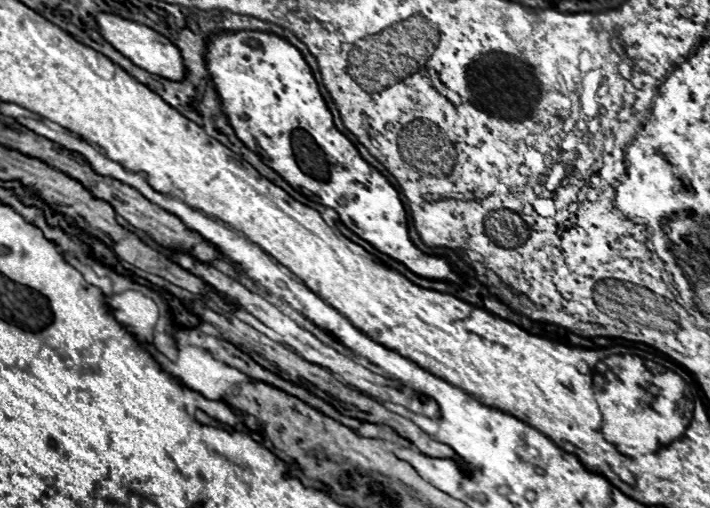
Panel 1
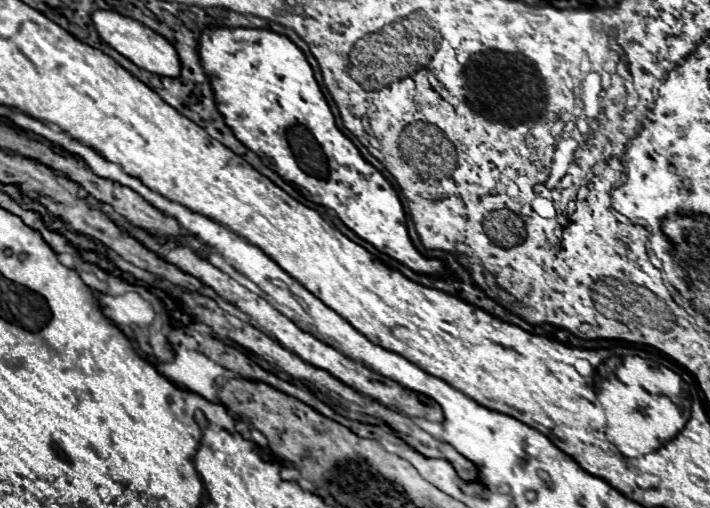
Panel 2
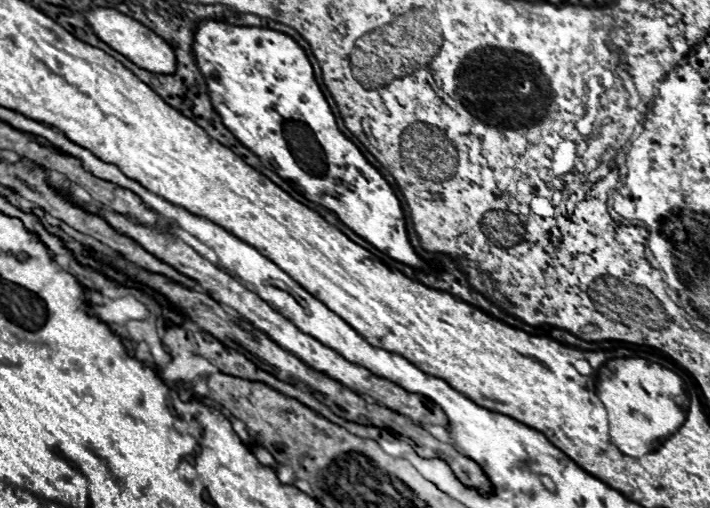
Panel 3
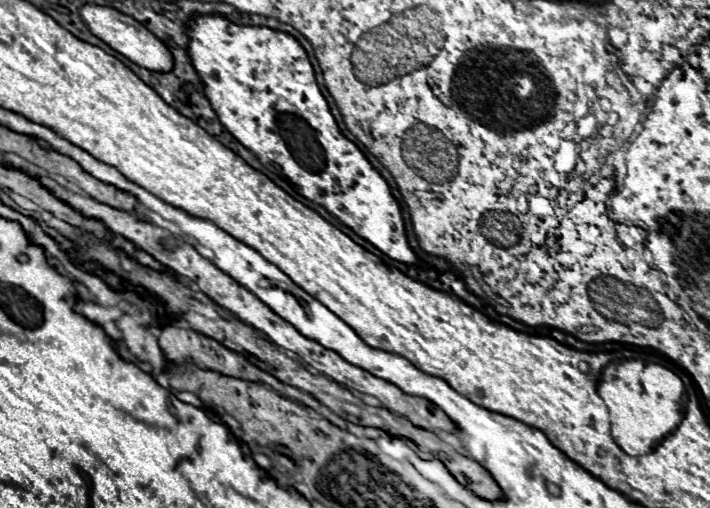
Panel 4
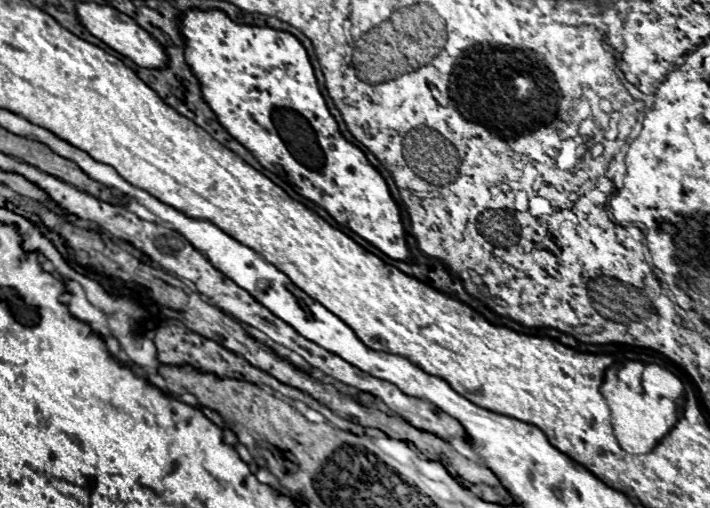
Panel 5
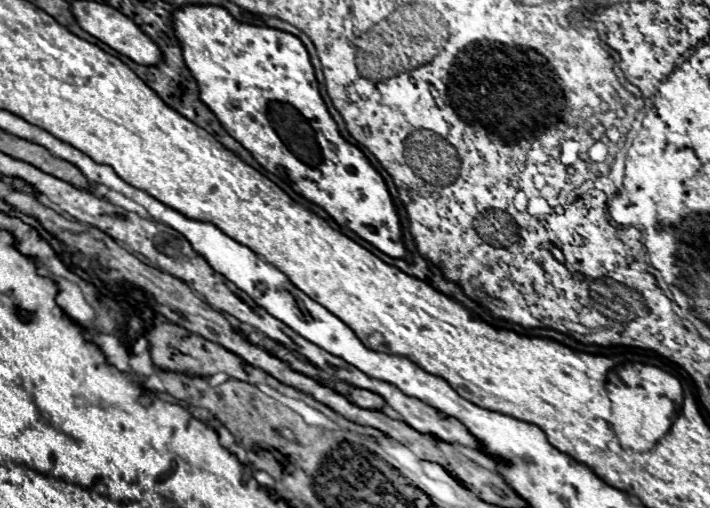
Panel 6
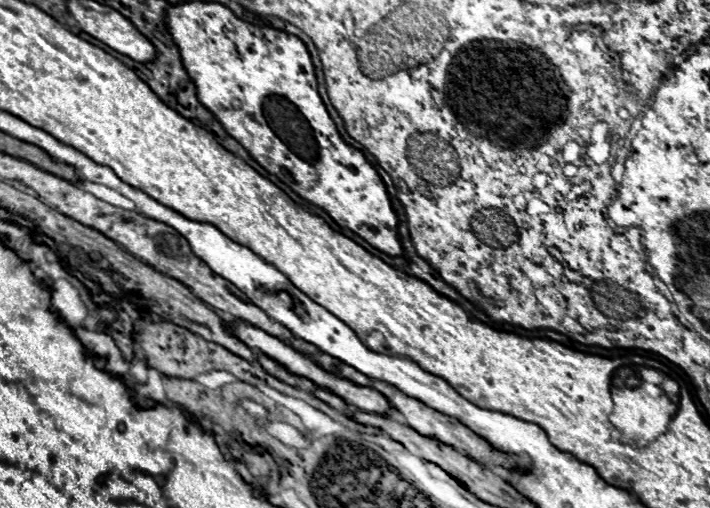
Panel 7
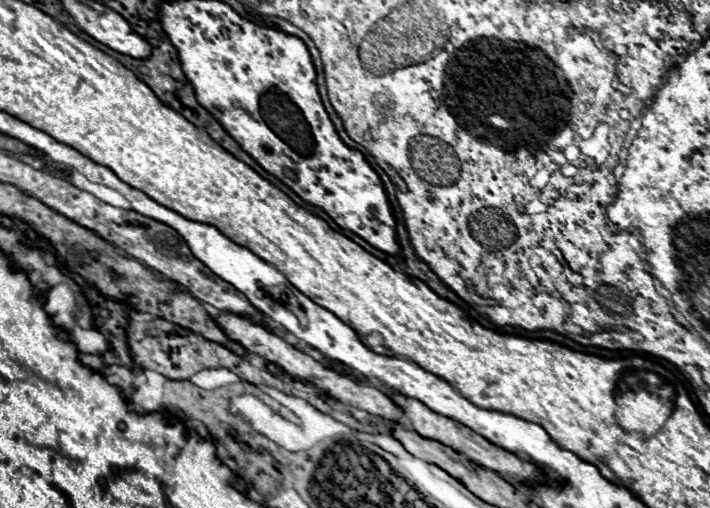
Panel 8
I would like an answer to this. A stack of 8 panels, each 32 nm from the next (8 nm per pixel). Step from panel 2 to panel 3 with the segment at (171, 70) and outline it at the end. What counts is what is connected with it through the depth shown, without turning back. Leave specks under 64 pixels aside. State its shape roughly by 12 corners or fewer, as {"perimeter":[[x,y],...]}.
{"perimeter":[[88,10],[96,36],[148,72],[176,74],[172,46],[134,18]]}

